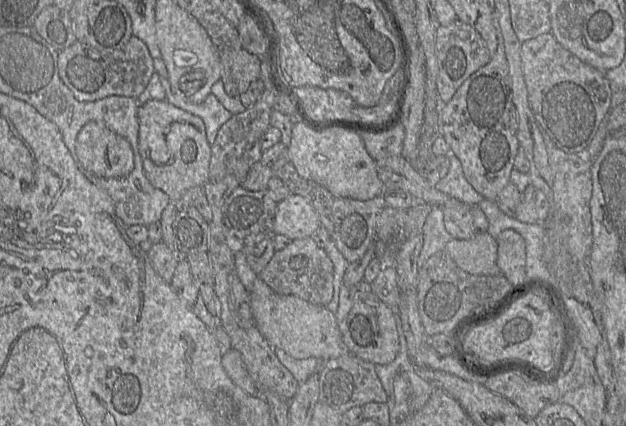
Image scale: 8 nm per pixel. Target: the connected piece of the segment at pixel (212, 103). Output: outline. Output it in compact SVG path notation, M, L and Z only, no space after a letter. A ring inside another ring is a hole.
M167 77L160 79L166 93L166 100L170 104L202 119L205 125L206 138L211 145L216 138L219 128L233 114L226 110L212 94L208 95L201 103L191 103L180 98L172 91Z

